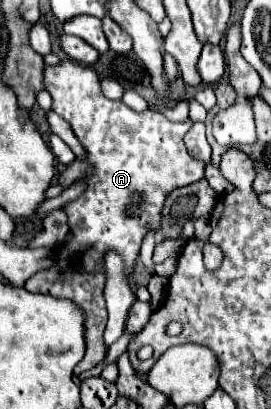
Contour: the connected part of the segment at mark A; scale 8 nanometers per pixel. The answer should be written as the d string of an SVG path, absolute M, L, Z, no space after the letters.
M63 60L57 66L45 66L43 86L53 98L53 110L71 124L75 136L87 150L87 162L73 160L61 174L59 182L67 188L75 178L87 176L89 186L81 198L63 206L73 240L59 248L55 266L31 276L25 288L29 292L49 294L55 298L69 298L85 310L87 352L83 362L75 368L75 374L79 376L103 362L107 354L107 346L103 344L103 328L107 324L103 298L103 252L107 248L115 248L123 256L125 272L129 274L149 226L159 230L165 196L179 186L201 180L207 164L189 156L183 144L183 136L191 128L191 120L171 122L155 110L137 114L123 102L107 100L101 92L99 76L89 66L69 60Z

